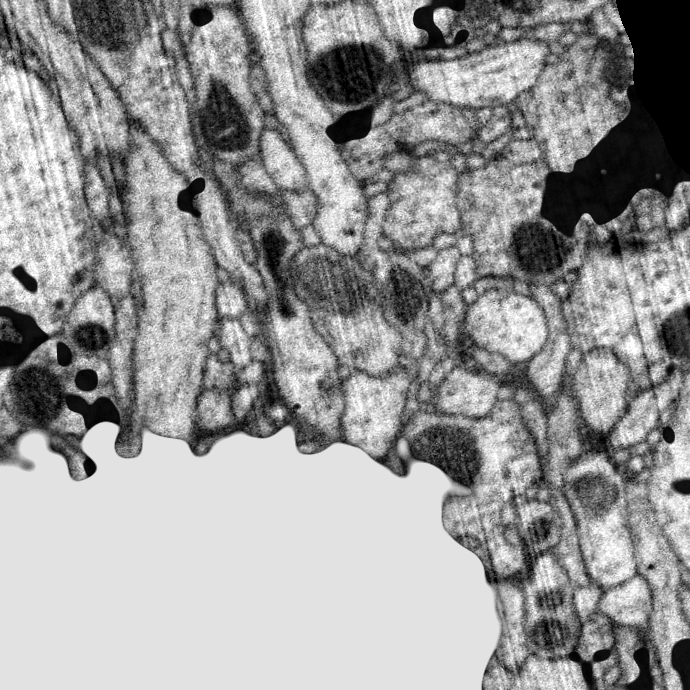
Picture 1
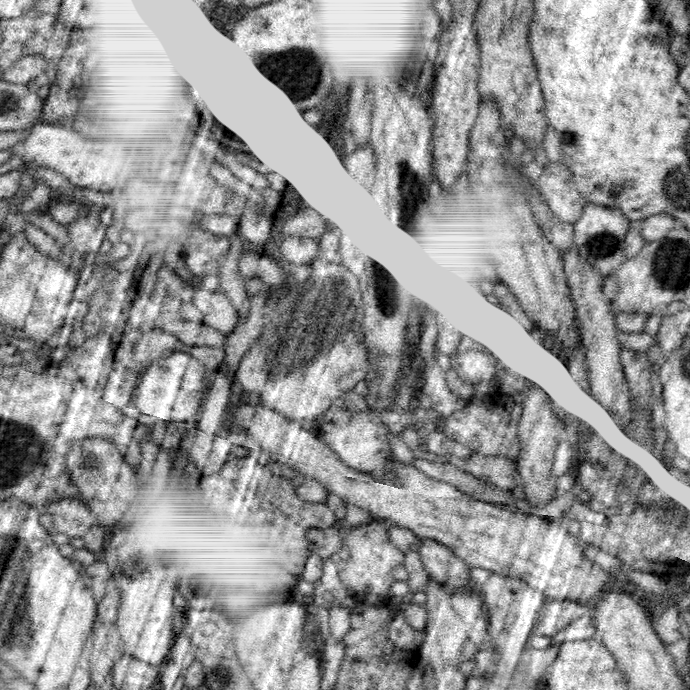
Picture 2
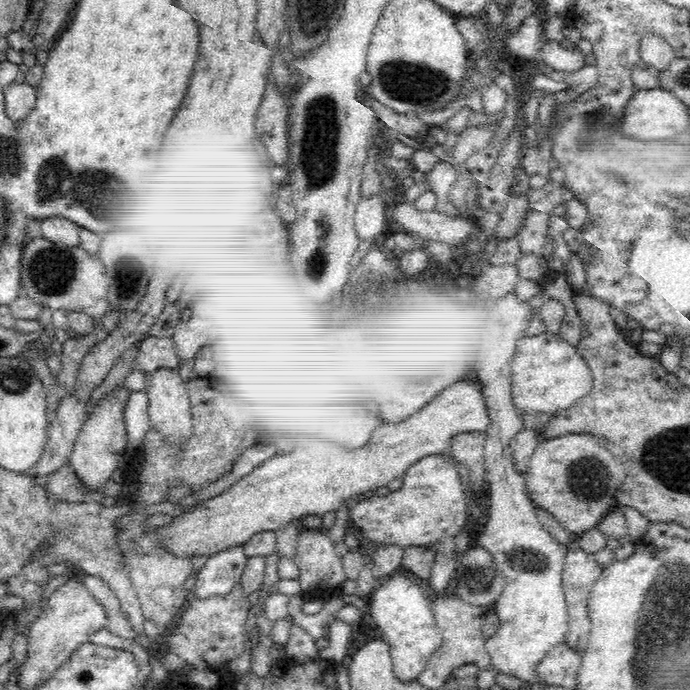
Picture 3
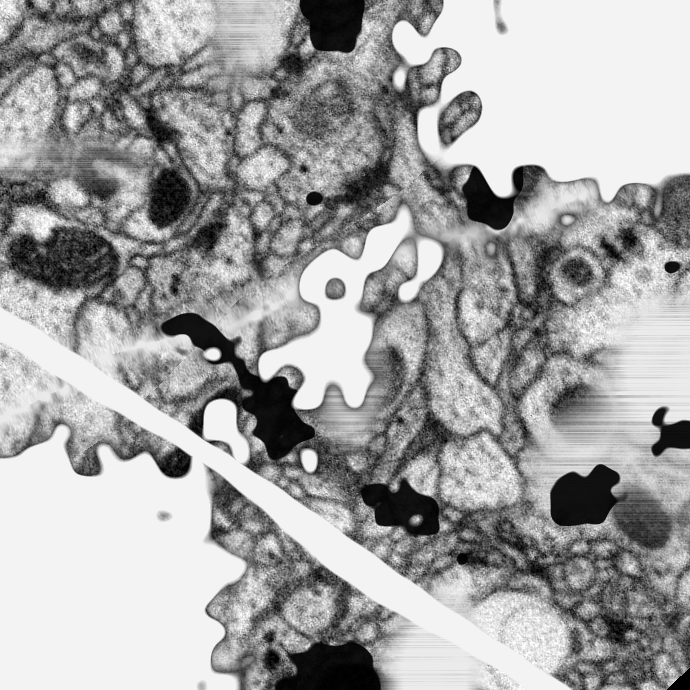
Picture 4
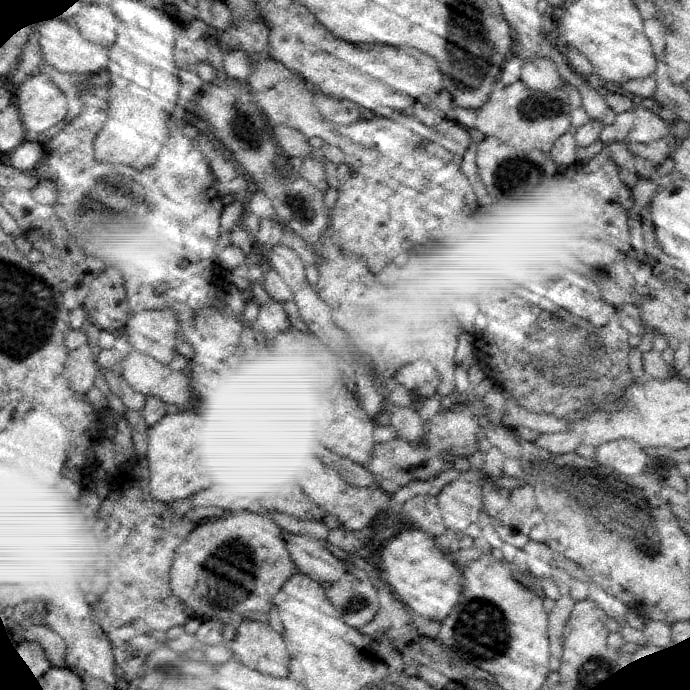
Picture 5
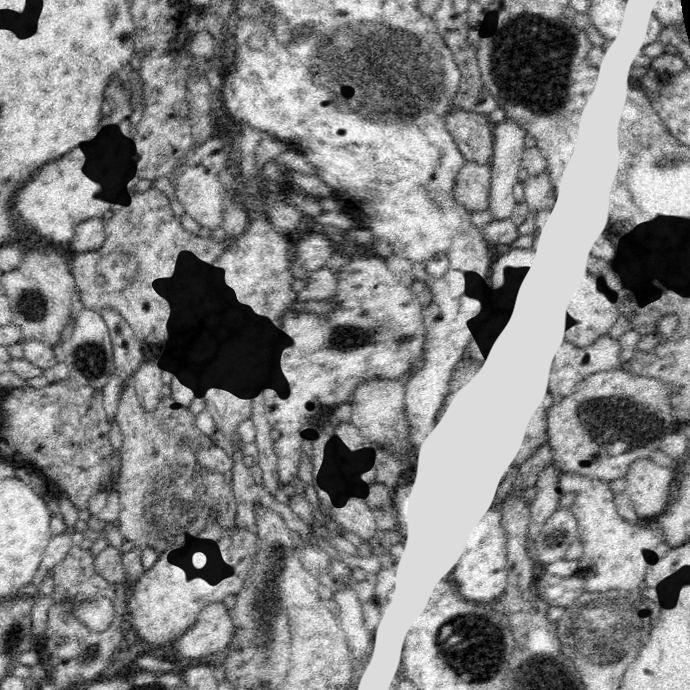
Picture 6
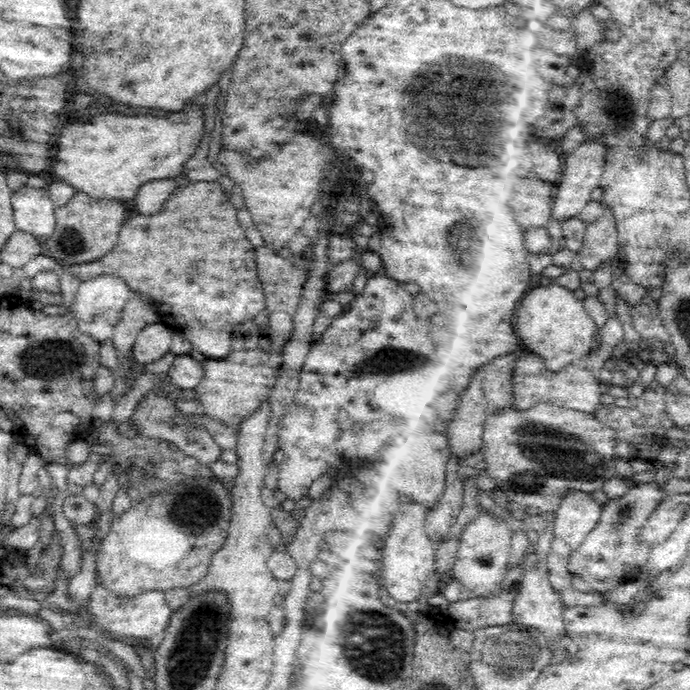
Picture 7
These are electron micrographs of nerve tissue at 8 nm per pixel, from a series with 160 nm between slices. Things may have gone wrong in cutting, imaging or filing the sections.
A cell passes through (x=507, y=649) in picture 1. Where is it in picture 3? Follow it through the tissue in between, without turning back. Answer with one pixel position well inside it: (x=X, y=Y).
(x=402, y=610)

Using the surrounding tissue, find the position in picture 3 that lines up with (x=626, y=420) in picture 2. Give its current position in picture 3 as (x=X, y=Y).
(x=94, y=428)

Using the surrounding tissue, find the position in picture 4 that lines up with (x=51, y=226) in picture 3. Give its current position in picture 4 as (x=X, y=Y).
(x=69, y=194)

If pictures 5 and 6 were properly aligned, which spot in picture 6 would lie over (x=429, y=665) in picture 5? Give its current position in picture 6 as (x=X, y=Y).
(x=540, y=630)

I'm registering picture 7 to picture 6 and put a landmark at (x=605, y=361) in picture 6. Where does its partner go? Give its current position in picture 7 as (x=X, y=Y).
(x=566, y=396)

